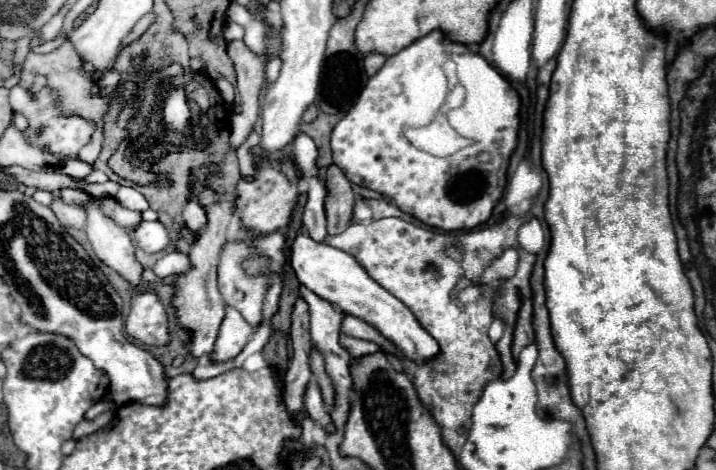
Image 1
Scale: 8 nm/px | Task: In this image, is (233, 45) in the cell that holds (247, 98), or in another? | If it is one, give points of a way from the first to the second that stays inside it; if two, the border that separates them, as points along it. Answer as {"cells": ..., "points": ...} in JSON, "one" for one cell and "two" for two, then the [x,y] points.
{"cells":"one","points":[[241,72]]}

